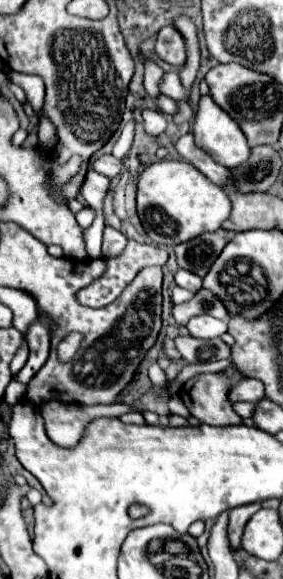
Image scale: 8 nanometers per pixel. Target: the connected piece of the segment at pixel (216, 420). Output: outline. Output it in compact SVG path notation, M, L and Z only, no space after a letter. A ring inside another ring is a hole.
M236 364L214 372L214 374L198 374L190 378L180 390L180 398L194 418L202 424L210 426L234 426L242 424L242 418L232 410L232 402L228 400L230 390L236 382L244 378L242 372L236 372Z

